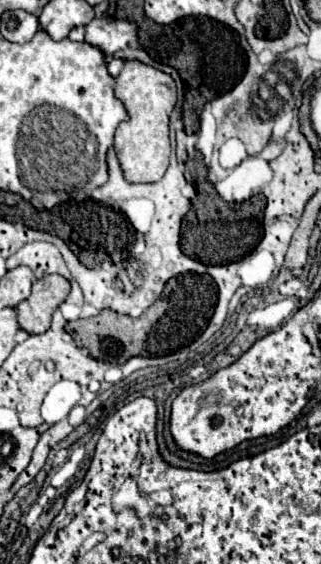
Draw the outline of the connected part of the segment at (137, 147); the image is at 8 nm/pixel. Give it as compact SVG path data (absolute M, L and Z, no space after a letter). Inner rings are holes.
M137 59L125 61L115 95L125 103L129 121L121 123L115 133L115 151L121 161L123 173L131 183L153 183L165 175L169 165L169 115L177 101L177 85L171 75L145 65Z

